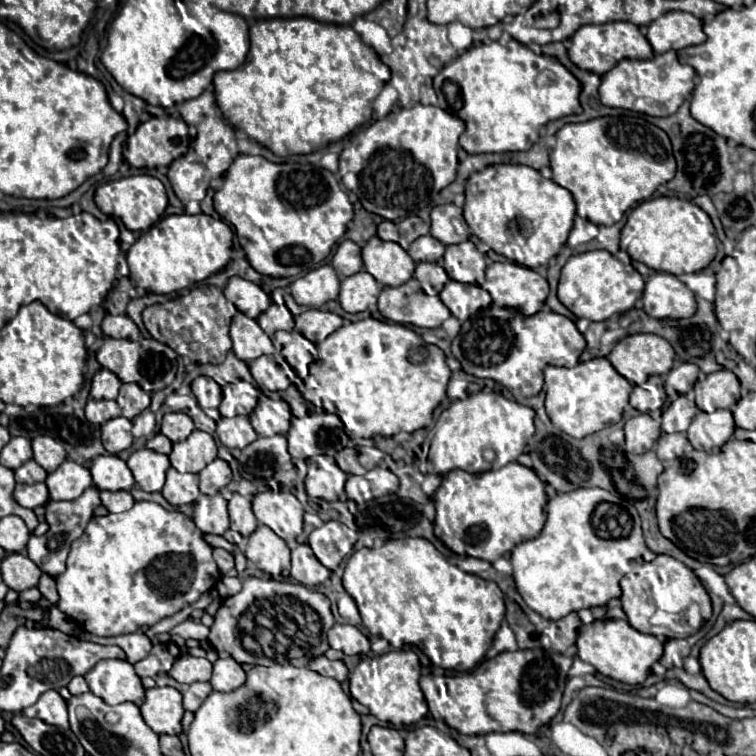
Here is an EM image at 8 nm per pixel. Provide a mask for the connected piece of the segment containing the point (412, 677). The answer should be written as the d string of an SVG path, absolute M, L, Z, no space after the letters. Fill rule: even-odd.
M410 647L401 651L389 651L379 657L365 657L349 675L349 689L353 699L369 707L371 715L381 721L393 723L397 729L413 725L427 715L427 703L419 689L421 663Z

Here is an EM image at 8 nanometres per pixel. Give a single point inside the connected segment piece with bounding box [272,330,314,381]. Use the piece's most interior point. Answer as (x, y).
(295, 350)

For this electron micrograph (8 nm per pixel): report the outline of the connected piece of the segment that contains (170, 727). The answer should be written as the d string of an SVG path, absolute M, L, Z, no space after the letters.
M153 687L145 693L145 703L141 705L141 715L145 723L159 735L179 735L183 733L183 703L181 693L173 687Z

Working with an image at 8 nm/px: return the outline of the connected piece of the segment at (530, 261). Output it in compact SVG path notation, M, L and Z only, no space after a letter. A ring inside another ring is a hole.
M489 165L469 177L465 189L465 221L475 237L495 253L537 269L547 265L567 241L575 219L573 195L527 165Z

